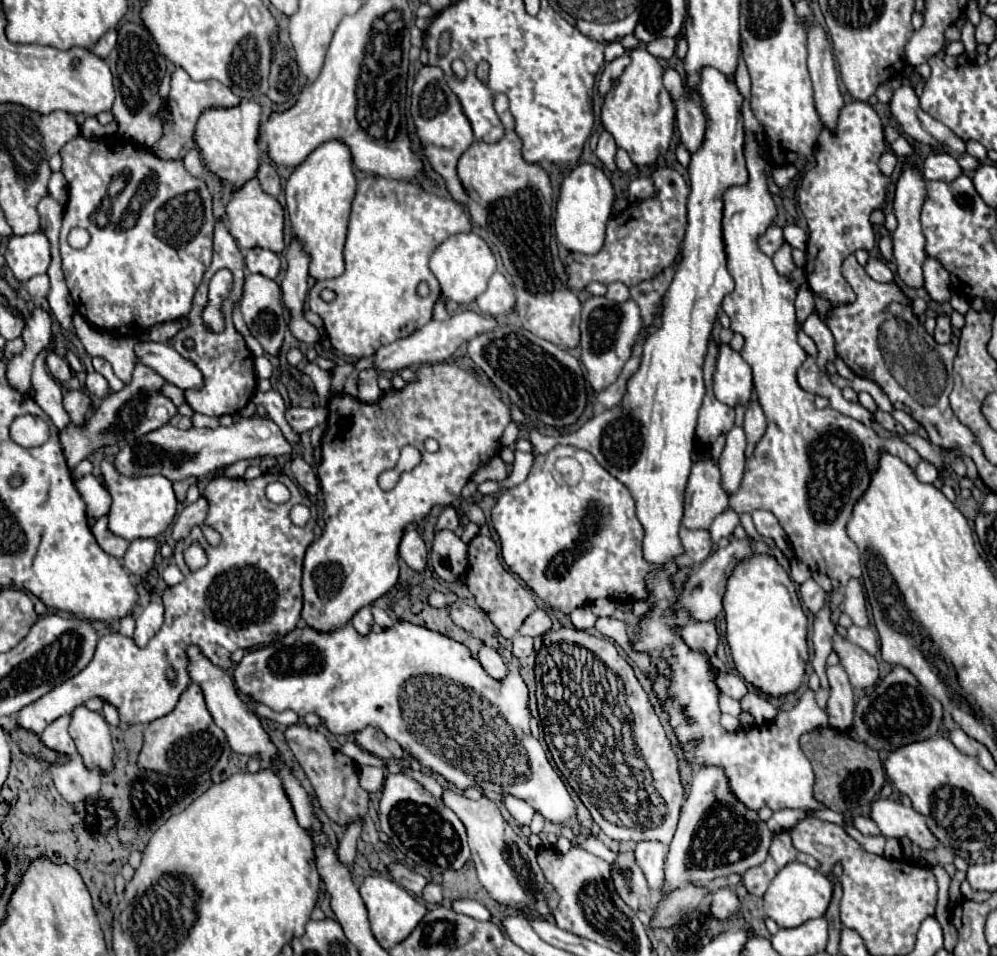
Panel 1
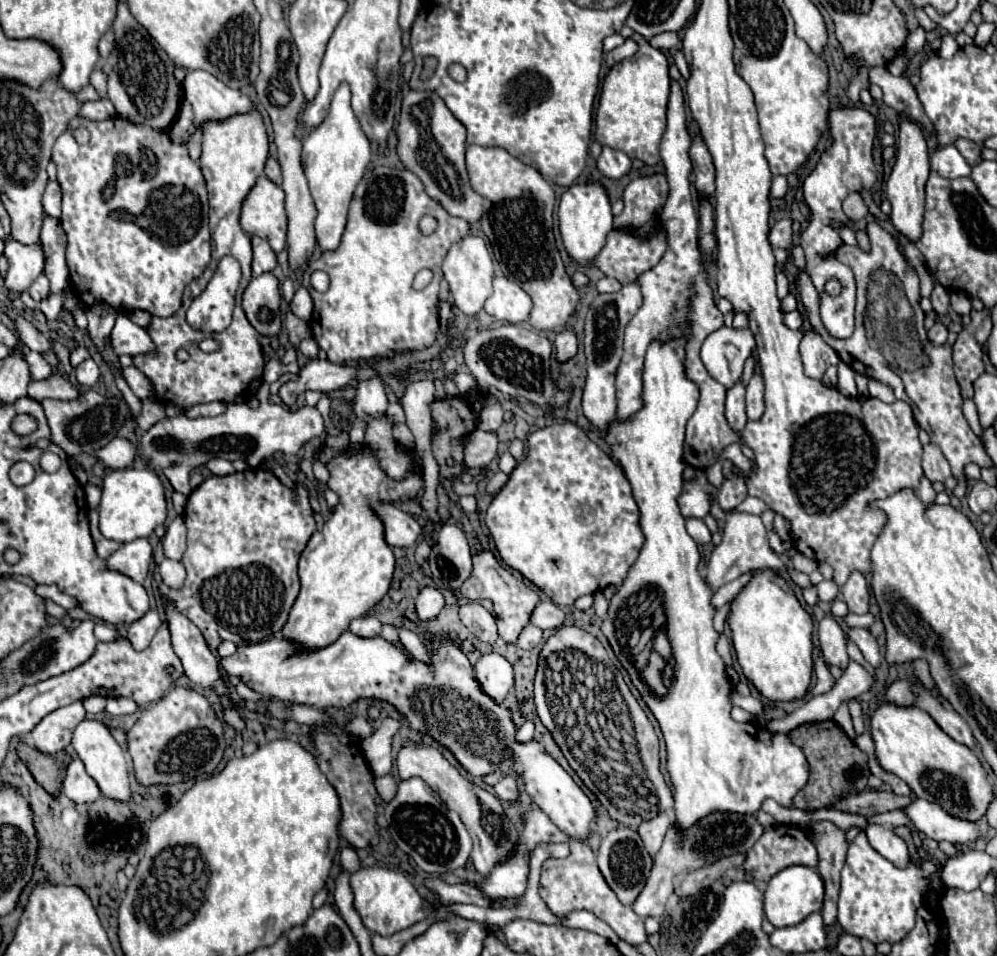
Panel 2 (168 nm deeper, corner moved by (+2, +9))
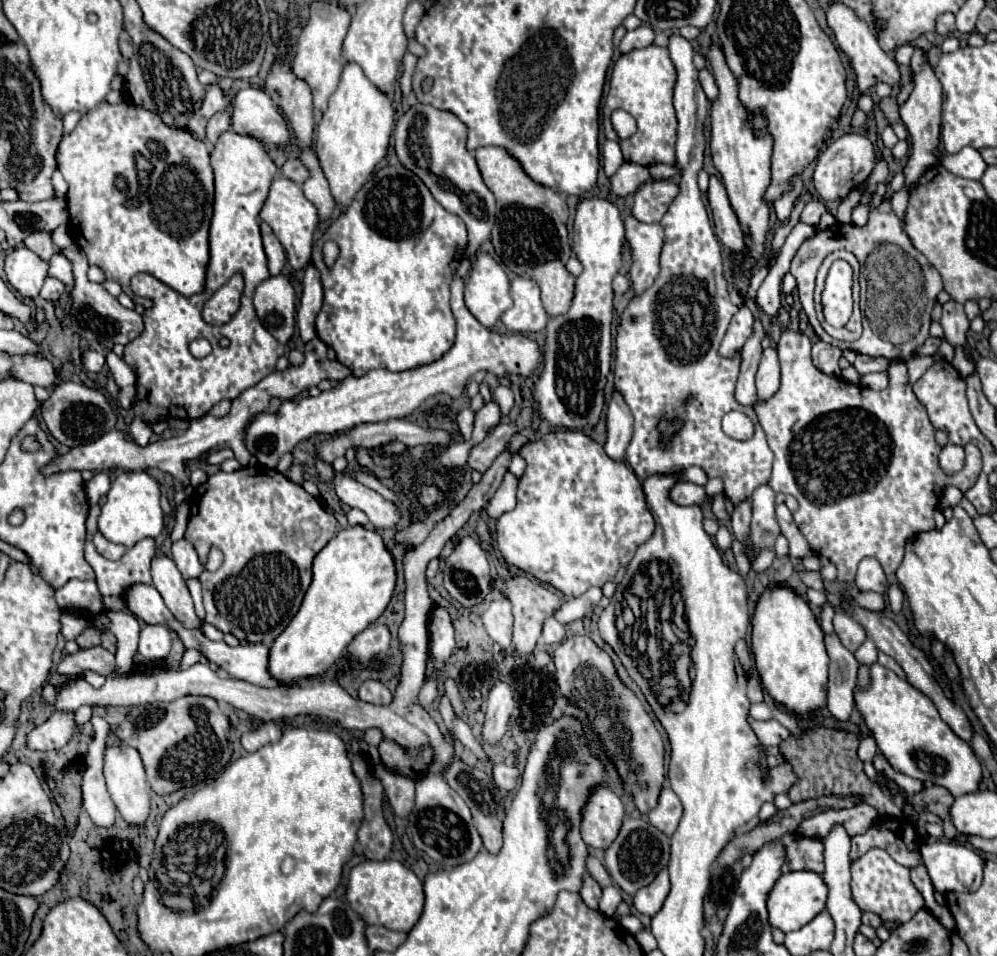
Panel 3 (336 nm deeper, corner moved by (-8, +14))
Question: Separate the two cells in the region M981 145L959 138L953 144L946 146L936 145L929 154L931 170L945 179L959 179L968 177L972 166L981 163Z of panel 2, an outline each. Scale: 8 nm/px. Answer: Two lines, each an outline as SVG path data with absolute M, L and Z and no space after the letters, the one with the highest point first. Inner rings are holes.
M959 138L954 141L954 147L958 149L962 157L970 164L970 166L977 165L981 163L981 145L974 143L974 141L969 141L967 139Z
M954 144L939 146L936 151L932 149L929 154L931 170L945 179L959 179L968 177L972 172L972 166L962 157L962 154L954 147Z

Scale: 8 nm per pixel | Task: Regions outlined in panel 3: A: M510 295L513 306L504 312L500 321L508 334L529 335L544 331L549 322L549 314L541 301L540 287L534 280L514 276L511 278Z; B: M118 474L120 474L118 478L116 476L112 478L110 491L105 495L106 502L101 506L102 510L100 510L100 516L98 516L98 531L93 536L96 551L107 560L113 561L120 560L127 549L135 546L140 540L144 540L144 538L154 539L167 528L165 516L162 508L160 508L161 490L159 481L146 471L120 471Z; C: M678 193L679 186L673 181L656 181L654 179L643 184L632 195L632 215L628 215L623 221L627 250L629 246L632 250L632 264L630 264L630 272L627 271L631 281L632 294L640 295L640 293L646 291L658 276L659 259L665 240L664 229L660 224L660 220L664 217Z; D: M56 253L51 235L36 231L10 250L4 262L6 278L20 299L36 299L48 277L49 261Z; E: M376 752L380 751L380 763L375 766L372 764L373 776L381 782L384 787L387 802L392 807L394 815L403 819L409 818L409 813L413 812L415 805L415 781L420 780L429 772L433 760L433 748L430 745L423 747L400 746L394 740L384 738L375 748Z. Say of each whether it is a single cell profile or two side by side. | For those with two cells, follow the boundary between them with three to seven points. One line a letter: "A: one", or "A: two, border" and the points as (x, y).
A: one
B: two, border (98, 531), (109, 541), (119, 543), (126, 549)
C: two, border (632, 214), (641, 221), (659, 223)
D: two, border (23, 242), (28, 248), (48, 262)
E: two, border (379, 763), (393, 773), (407, 775), (414, 781)

